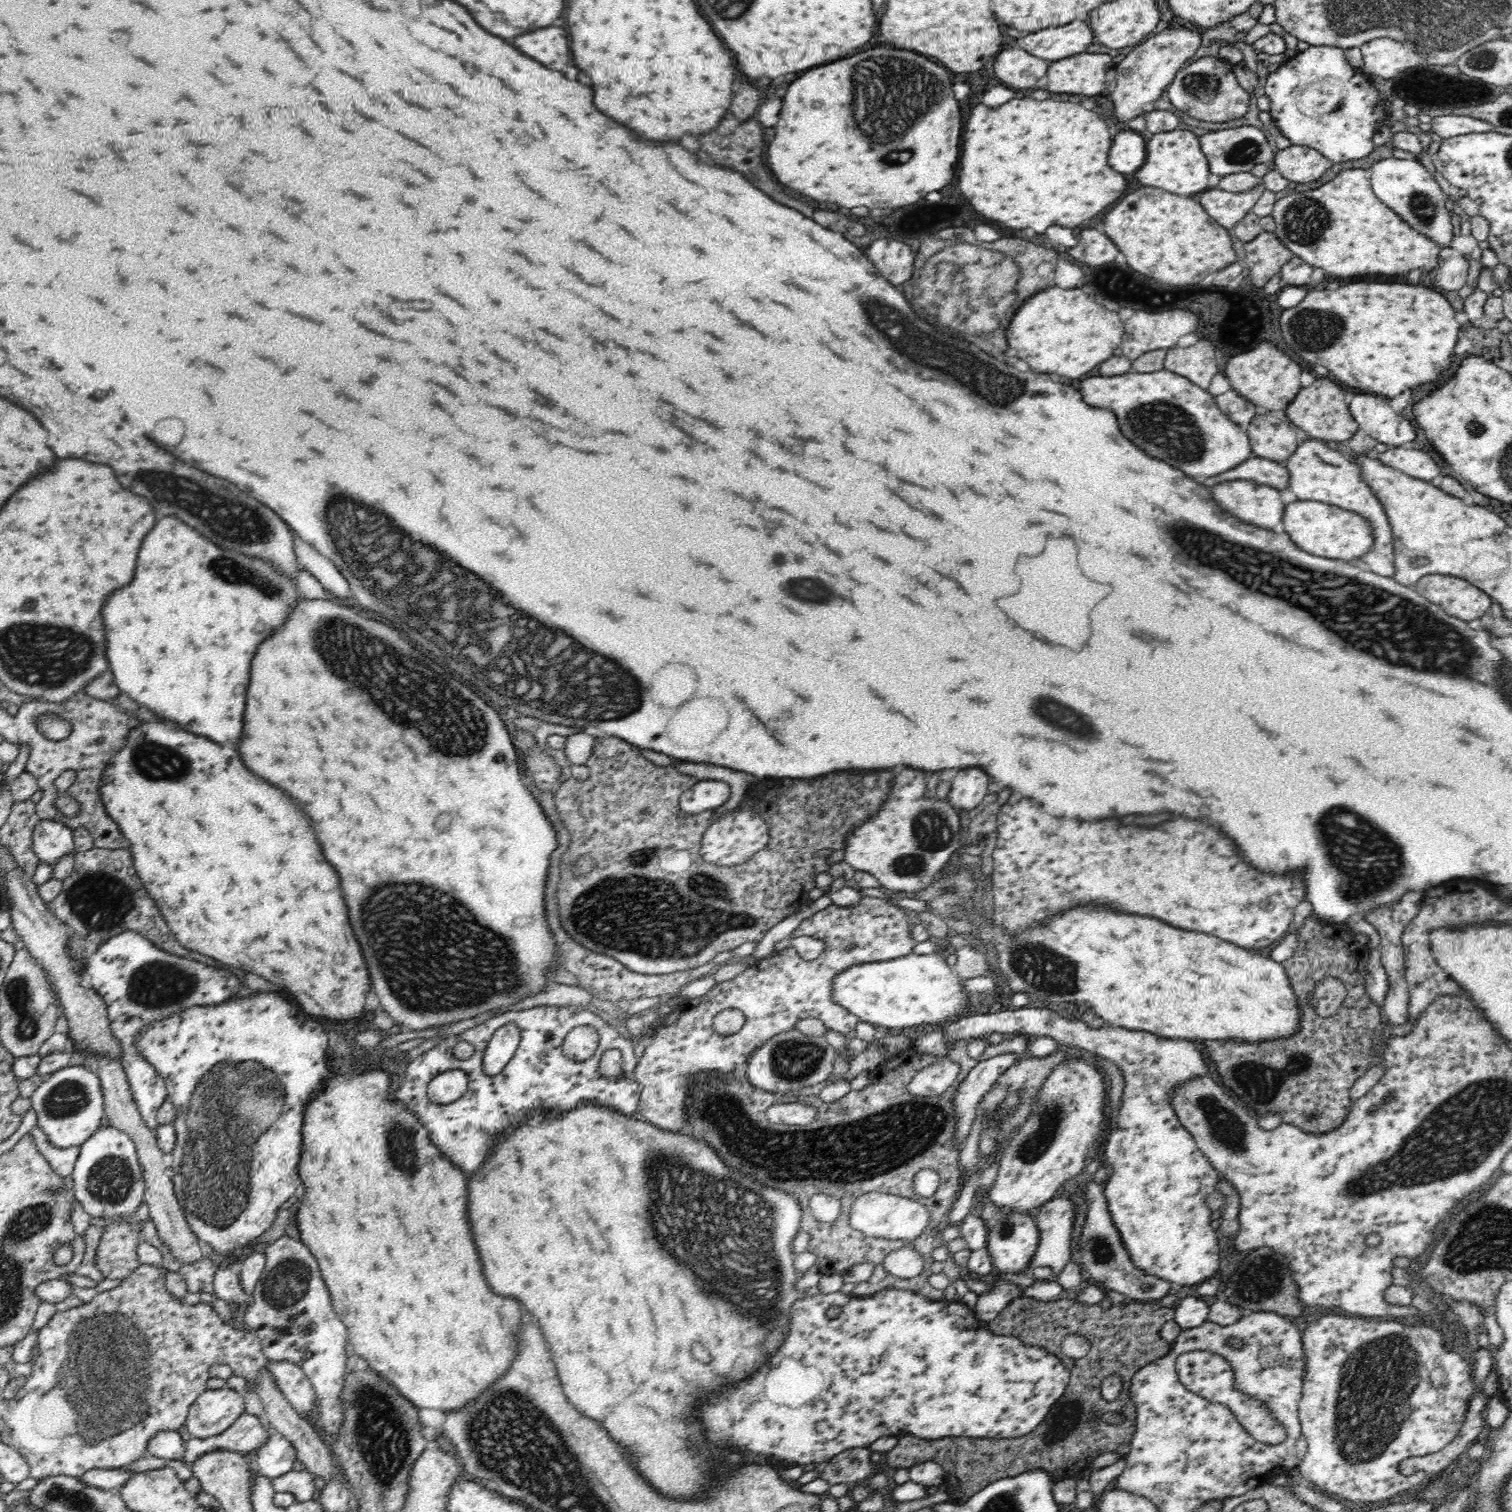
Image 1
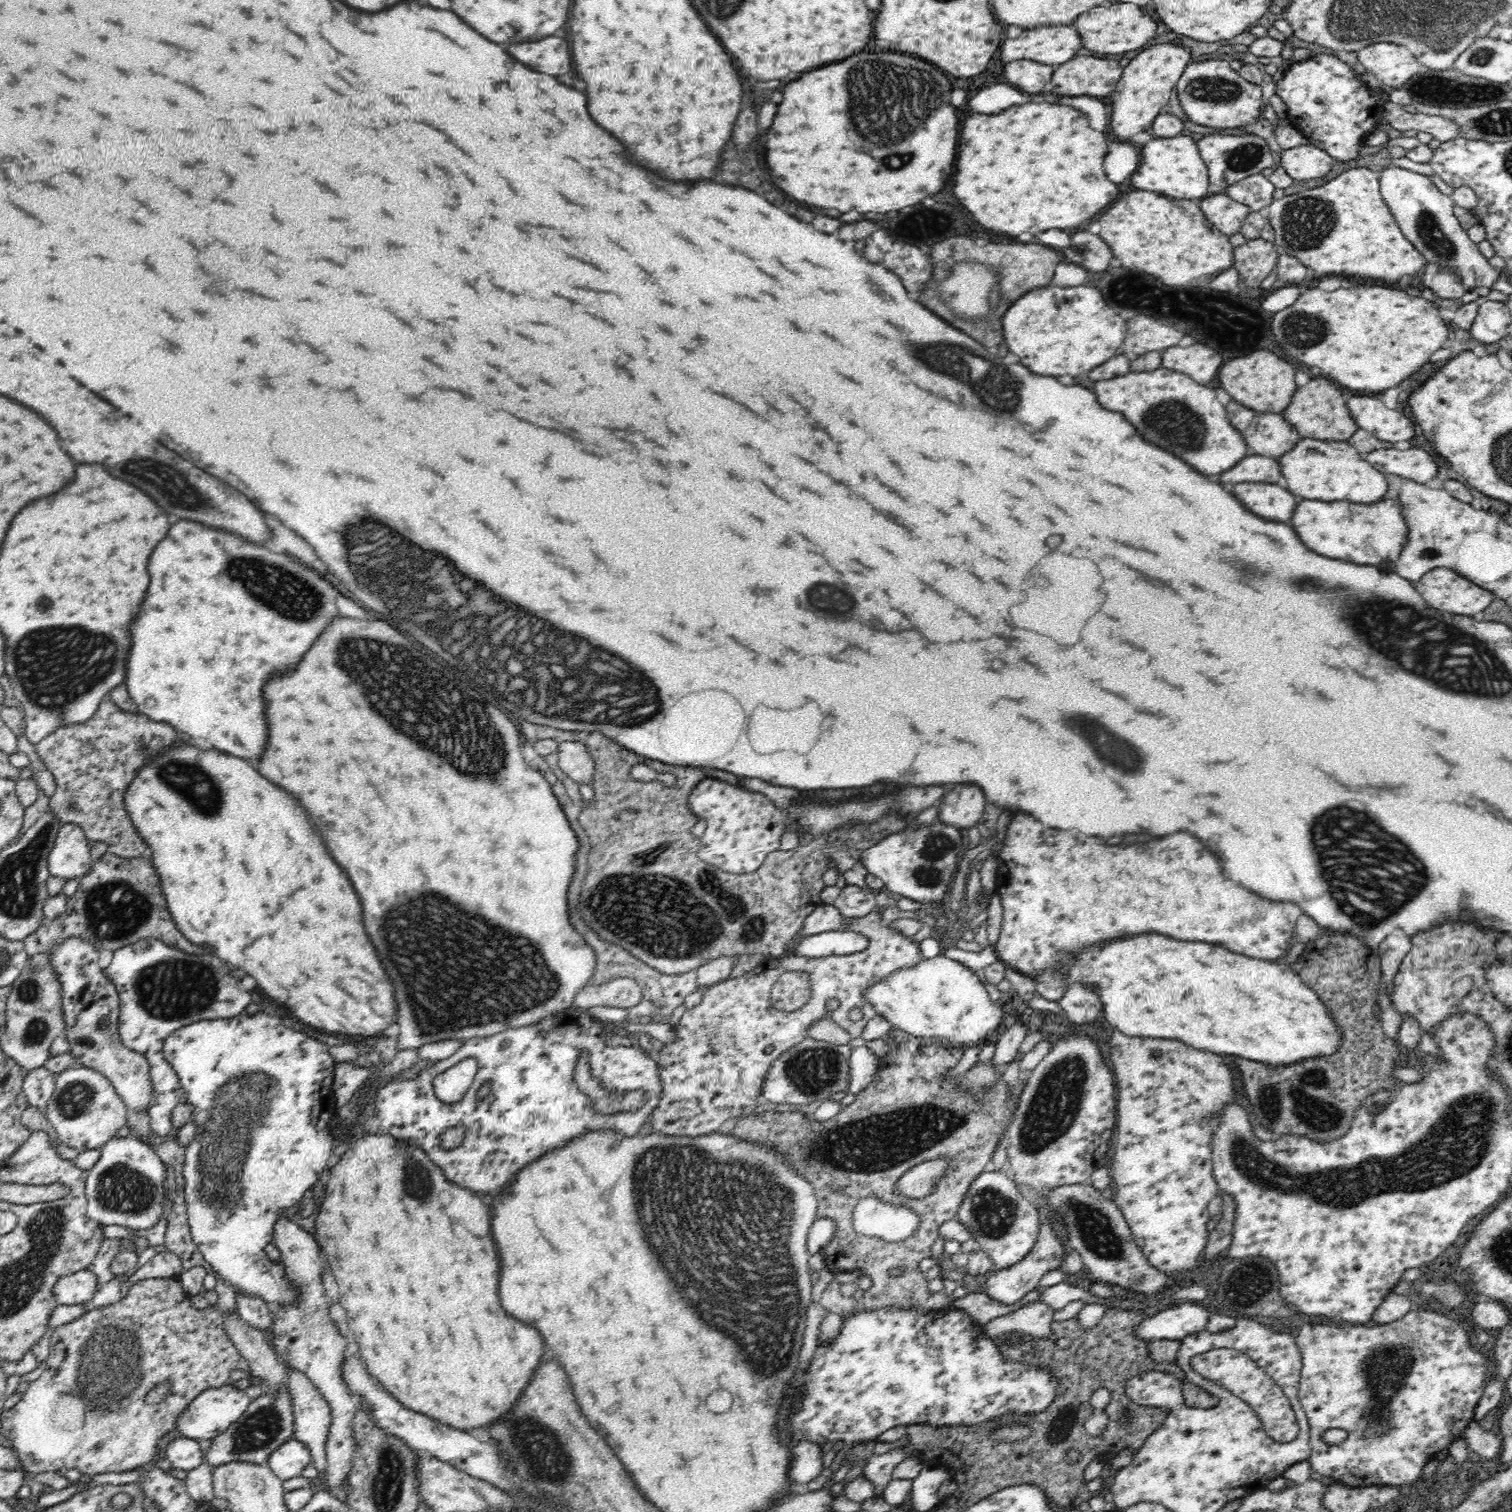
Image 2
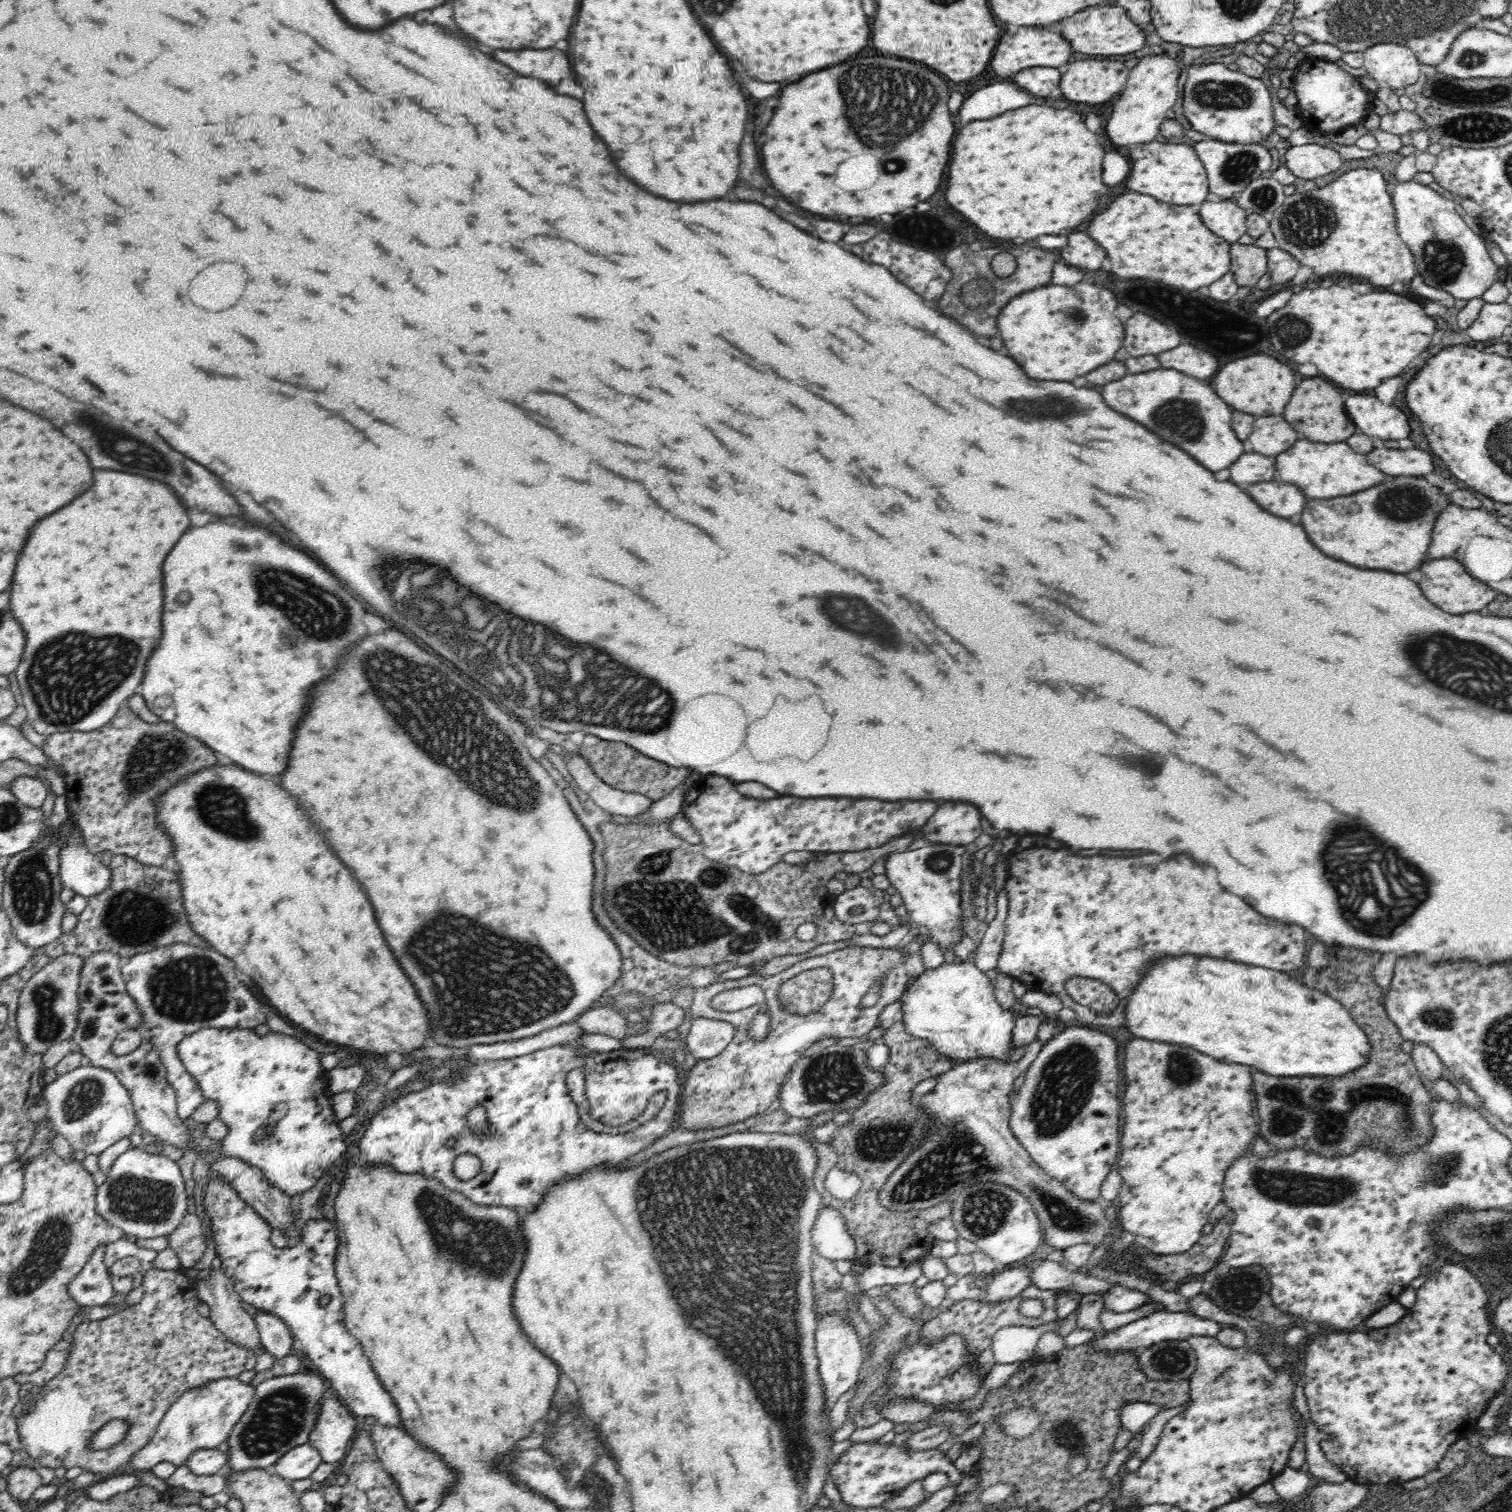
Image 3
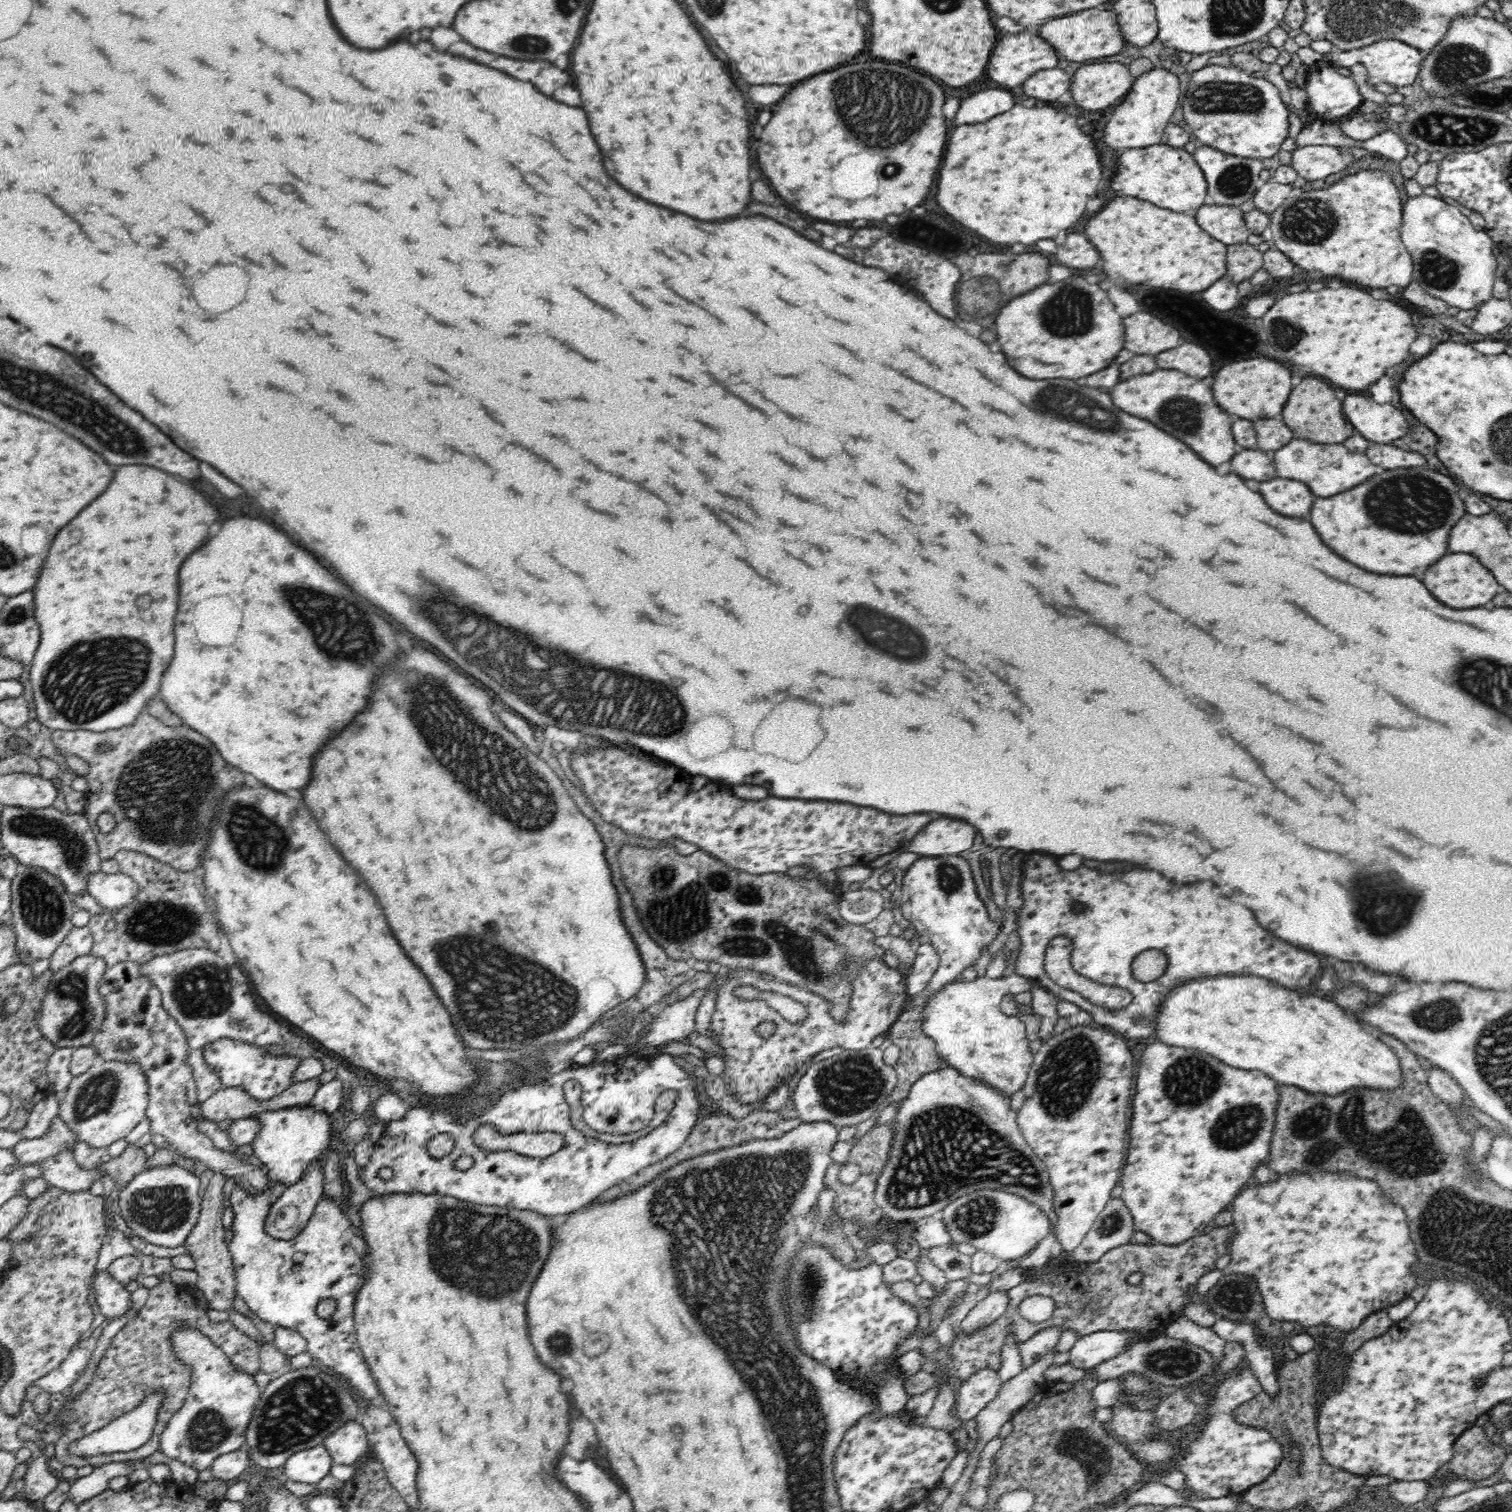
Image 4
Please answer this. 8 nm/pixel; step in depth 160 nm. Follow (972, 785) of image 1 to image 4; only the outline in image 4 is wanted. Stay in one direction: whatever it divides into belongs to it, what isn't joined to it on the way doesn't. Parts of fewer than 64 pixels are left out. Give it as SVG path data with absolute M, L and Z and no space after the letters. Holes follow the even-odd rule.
M938 818L924 827L909 843L907 851L920 857L958 855L970 849L976 838L976 828L964 820Z

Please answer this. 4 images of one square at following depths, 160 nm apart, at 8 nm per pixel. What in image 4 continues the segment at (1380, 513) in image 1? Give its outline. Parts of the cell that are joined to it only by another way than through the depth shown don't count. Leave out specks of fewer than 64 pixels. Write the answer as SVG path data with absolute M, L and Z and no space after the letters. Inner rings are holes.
M1292 440L1284 448L1280 448L1274 454L1274 464L1276 464L1276 472L1280 478L1300 480L1300 482L1308 484L1308 488L1316 496L1322 496L1322 498L1328 498L1328 496L1334 496L1348 488L1354 488L1354 486L1362 484L1364 480L1372 478L1374 474L1378 474L1378 470L1380 470L1364 454L1354 456L1342 444L1312 444L1308 440Z

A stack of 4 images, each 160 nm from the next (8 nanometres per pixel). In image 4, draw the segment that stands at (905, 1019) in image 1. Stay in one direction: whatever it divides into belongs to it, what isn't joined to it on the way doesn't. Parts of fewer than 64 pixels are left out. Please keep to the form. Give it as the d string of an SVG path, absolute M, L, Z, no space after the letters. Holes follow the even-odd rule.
M986 975L976 976L974 980L950 982L936 992L930 992L926 1004L920 1008L922 1031L935 1042L938 1055L945 1060L951 1068L960 1071L960 1074L977 1078L1005 1094L1014 1094L1023 1088L1033 1062L1033 1055L1028 1049L1025 1024L1017 1016L1006 1015L1000 1009L1000 1000L1006 994L1018 994L1030 991L1032 981L1028 977L1009 975L1002 978L988 978Z

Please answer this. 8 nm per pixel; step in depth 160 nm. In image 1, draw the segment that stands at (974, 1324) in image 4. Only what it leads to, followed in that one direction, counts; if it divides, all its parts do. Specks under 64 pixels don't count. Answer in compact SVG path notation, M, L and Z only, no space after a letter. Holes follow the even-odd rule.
M1062 1193L1053 1197L1036 1210L1033 1217L1039 1230L1039 1243L1032 1257L1030 1269L1024 1274L1031 1275L1032 1269L1037 1267L1050 1267L1057 1276L1070 1262L1070 1242L1072 1242L1072 1230L1074 1230L1075 1206L1071 1193ZM995 1281L994 1288L990 1292L979 1296L976 1304L972 1306L972 1311L977 1319L988 1323L1006 1308L1008 1301L1015 1300L1022 1295L1023 1290L1020 1287L1010 1284L1010 1282Z

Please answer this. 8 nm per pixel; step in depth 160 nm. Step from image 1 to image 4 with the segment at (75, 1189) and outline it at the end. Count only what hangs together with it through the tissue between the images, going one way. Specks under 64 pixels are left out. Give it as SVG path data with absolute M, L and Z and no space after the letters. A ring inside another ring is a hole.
M176 1164L151 1166L134 1174L126 1186L118 1190L117 1213L133 1235L150 1244L174 1248L184 1244L200 1214L200 1179L197 1172Z

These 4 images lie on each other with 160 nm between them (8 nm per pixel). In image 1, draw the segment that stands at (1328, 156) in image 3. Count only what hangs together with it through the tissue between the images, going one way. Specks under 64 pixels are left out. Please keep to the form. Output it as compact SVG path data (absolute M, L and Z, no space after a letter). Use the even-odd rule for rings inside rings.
M1291 144L1277 152L1274 166L1288 182L1306 184L1324 176L1332 161L1313 148Z

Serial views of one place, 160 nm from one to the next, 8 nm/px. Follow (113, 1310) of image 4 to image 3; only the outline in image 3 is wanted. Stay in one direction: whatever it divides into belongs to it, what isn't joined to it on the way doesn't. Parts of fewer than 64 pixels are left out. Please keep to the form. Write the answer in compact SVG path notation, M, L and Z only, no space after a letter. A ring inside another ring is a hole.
M104 1245L98 1247L82 1271L68 1283L69 1296L80 1308L109 1304L110 1299L115 1296L112 1275L103 1264L104 1248Z

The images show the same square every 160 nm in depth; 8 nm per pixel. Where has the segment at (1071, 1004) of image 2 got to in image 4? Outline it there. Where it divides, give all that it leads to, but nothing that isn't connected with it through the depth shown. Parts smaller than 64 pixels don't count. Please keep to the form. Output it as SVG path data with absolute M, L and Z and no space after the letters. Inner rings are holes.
M1024 854L1022 860L1021 879L1019 882L1019 892L1023 904L1017 914L1017 928L1020 945L1016 952L1012 953L1014 964L1014 974L1028 977L1032 981L1032 986L1045 988L1054 993L1059 999L1078 1005L1080 1010L1085 1010L1091 1016L1092 1022L1110 1026L1118 1036L1128 1036L1128 1038L1151 1038L1154 1035L1154 1010L1160 998L1176 984L1198 978L1198 976L1214 976L1214 974L1253 974L1267 978L1280 986L1285 986L1290 990L1306 988L1320 973L1322 960L1311 950L1300 948L1295 944L1290 944L1285 940L1280 940L1266 932L1254 918L1254 914L1238 902L1230 902L1224 898L1214 882L1202 880L1196 884L1172 884L1172 880L1164 878L1156 870L1146 870L1146 868L1134 868L1128 872L1100 872L1092 868L1078 868L1064 872L1060 870L1058 862L1050 854ZM1072 904L1084 904L1082 912L1076 912ZM1056 937L1066 937L1072 941L1070 950L1071 967L1082 974L1088 976L1090 980L1100 984L1110 984L1110 986L1120 986L1133 995L1133 999L1123 1011L1104 1011L1079 998L1072 990L1060 987L1056 984L1045 969L1045 954L1051 940ZM1156 949L1166 955L1166 970L1160 978L1152 982L1140 982L1132 974L1132 961L1145 950Z

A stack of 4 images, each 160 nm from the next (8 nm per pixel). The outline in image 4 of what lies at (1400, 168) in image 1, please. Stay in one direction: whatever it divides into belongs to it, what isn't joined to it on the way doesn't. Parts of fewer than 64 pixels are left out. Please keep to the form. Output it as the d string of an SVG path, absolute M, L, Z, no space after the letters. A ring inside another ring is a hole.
M1424 193L1408 197L1402 204L1402 240L1408 252L1414 258L1414 280L1432 296L1437 296L1448 306L1470 309L1484 304L1492 298L1492 286L1496 282L1496 257L1492 253L1495 242L1484 230L1474 228L1469 217L1465 216L1456 205L1446 203L1444 198L1425 195Z

